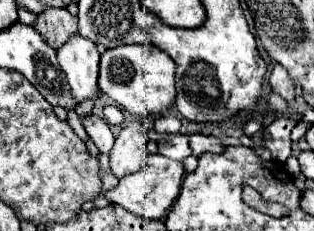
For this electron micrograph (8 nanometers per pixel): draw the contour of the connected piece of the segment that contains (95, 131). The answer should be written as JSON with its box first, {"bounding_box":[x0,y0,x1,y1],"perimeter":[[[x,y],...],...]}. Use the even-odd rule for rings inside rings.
{"bounding_box":[82,116,114,152],"perimeter":[[[90,116],[86,120],[82,120],[88,136],[94,140],[94,144],[98,146],[100,152],[110,152],[112,146],[114,146],[114,134],[108,126],[106,120],[98,118],[98,116]]]}

